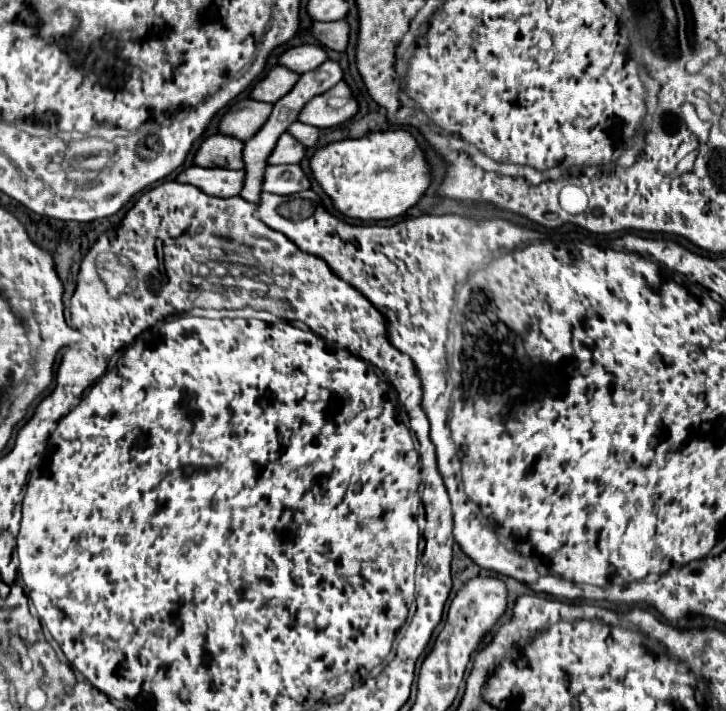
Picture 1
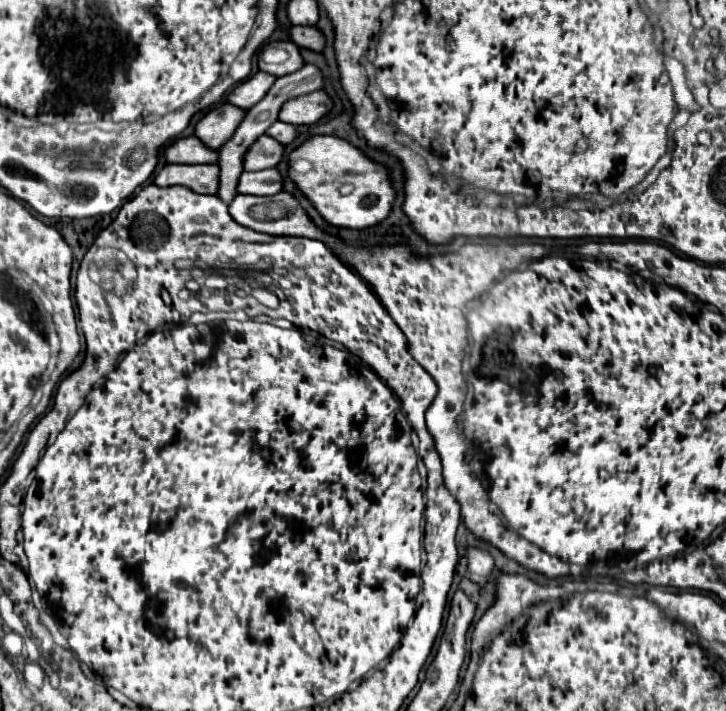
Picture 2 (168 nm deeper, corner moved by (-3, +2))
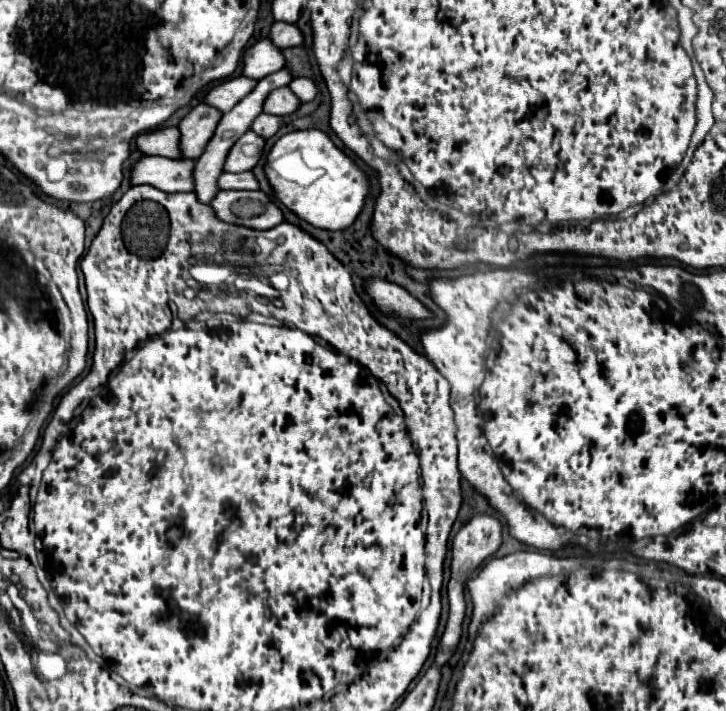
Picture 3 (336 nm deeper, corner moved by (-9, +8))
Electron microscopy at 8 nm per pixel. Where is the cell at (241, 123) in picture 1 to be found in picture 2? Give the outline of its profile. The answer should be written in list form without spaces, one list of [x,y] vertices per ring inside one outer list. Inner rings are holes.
[[[228,102],[210,110],[198,124],[196,136],[210,148],[220,148],[230,140],[230,134],[238,128],[238,122],[246,116],[246,110],[238,106],[230,106]]]

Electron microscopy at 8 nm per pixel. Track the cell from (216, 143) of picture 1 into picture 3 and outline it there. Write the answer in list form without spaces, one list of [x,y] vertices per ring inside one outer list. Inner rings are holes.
[[[160,128],[154,132],[146,132],[136,136],[136,148],[146,156],[164,156],[164,158],[180,158],[178,150],[178,128]]]

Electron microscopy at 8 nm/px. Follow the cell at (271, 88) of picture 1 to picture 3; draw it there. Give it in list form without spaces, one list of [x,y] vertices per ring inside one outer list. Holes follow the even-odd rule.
[[[244,76],[224,80],[204,96],[204,104],[220,112],[230,112],[254,86],[256,86],[256,80],[244,78]]]

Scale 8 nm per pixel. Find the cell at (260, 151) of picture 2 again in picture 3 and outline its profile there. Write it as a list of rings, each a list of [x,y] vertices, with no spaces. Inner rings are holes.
[[[252,130],[244,132],[240,140],[230,148],[228,160],[224,162],[224,172],[246,172],[260,160],[264,148],[264,138],[254,134]]]

